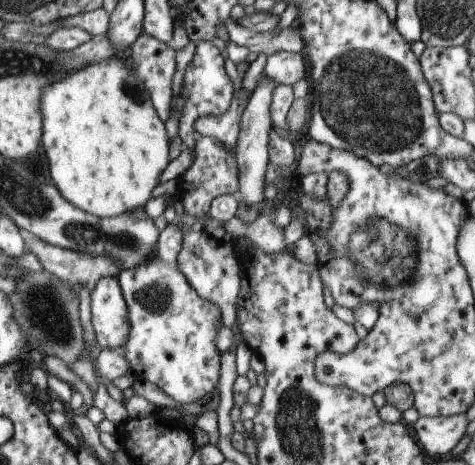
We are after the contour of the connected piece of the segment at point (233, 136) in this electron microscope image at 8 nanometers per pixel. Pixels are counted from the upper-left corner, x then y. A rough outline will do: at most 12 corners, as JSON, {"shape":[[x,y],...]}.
{"shape":[[243,89],[215,119],[198,119],[203,135],[219,138],[236,152],[240,121],[248,96]]}

